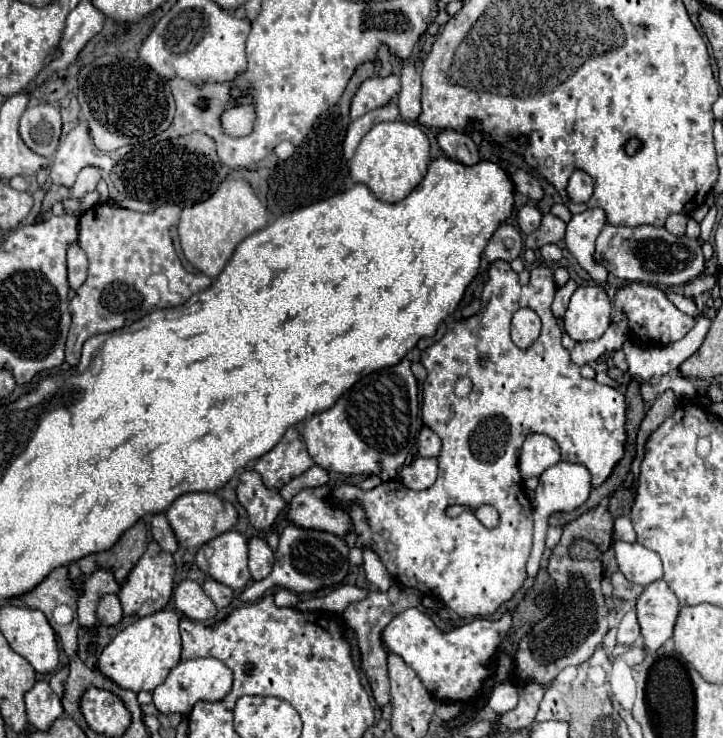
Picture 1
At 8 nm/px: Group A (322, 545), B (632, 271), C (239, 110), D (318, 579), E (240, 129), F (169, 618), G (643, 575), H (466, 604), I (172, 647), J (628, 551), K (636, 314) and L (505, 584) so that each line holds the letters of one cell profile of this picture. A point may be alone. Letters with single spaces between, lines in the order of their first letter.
A D
B
C E
F I
G J
H L
K

